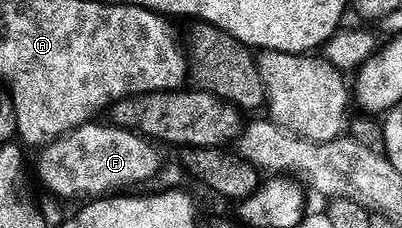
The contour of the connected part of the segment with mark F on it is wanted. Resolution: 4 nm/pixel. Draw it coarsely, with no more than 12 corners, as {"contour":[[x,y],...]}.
{"contour":[[108,123],[40,150],[65,201],[105,199],[161,169],[154,142]]}

